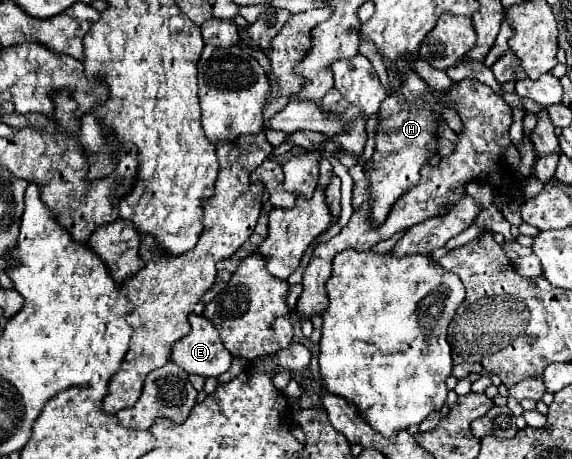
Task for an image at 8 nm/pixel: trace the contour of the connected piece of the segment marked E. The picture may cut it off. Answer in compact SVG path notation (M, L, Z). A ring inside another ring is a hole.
M188 315L192 331L174 343L170 361L186 373L202 377L218 377L232 363L230 351L222 345L216 327L204 315Z

